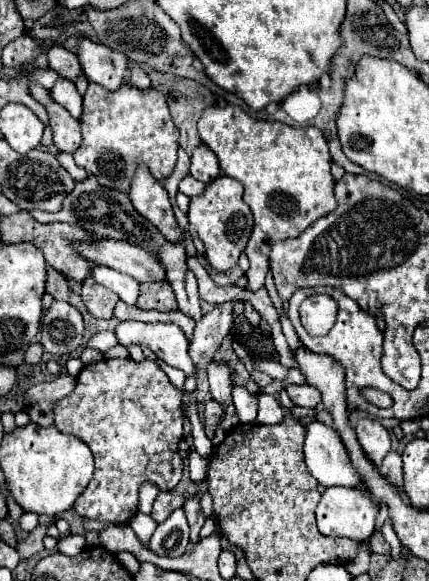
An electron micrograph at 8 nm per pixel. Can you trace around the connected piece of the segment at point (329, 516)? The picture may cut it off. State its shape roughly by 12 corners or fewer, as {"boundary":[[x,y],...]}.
{"boundary":[[330,486],[316,506],[324,536],[368,540],[378,504]]}

